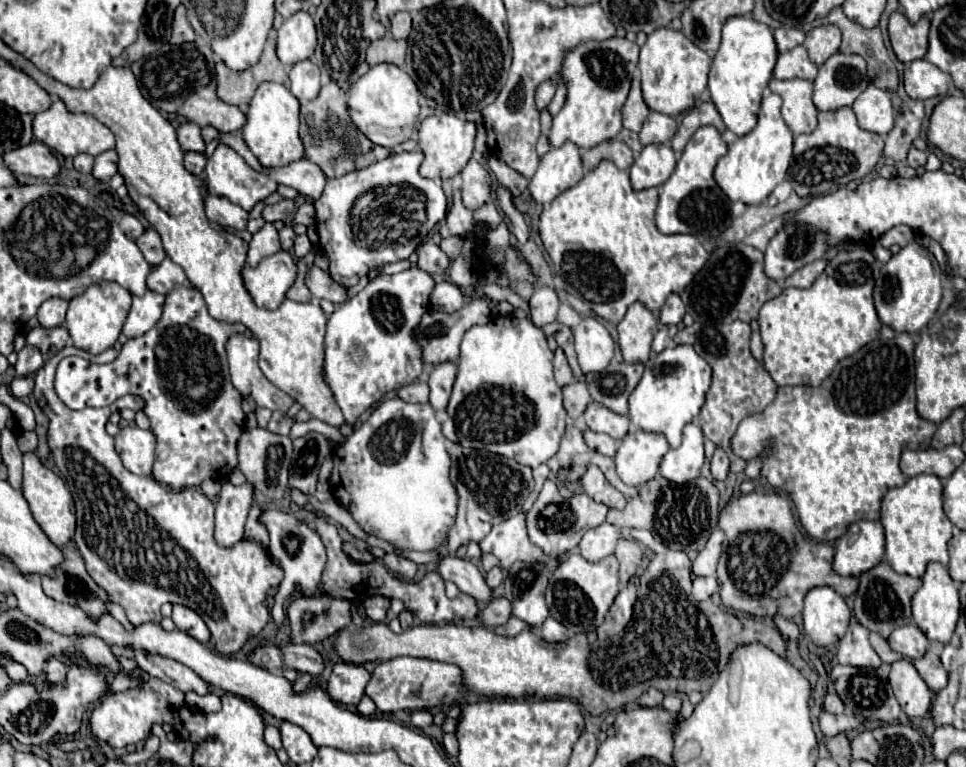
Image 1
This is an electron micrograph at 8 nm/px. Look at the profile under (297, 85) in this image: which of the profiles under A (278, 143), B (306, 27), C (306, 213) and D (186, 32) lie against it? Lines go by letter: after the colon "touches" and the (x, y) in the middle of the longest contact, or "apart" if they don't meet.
A: touches (294, 94)
B: touches (300, 61)
C: apart
D: apart

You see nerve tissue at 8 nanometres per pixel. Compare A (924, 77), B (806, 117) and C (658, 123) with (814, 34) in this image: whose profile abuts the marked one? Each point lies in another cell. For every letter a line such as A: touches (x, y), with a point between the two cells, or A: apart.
A: apart
B: apart
C: apart

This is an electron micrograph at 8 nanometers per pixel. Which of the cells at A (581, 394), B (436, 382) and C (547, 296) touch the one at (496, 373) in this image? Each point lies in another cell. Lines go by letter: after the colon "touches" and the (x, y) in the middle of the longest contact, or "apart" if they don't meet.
A: touches (563, 405)
B: touches (452, 387)
C: touches (534, 324)

